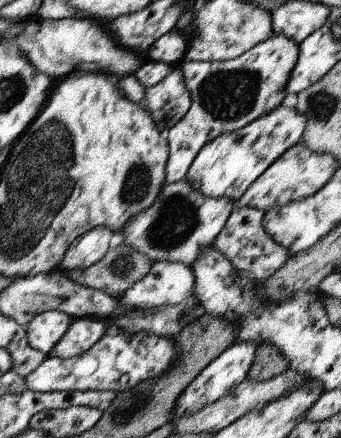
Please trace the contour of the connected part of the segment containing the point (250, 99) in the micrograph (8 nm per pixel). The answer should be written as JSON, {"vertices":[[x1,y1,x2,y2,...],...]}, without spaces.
{"vertices":[[273,35,232,60,184,59,178,63,192,102,187,113,169,130,167,184,177,183,186,177,190,163,206,143,221,134,244,128,283,103,287,82,298,62,298,45,285,36]]}

